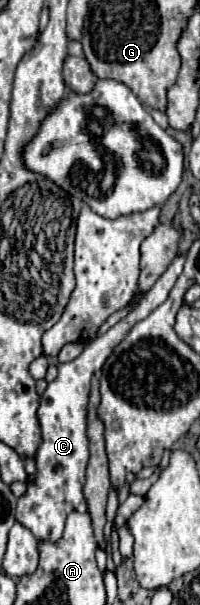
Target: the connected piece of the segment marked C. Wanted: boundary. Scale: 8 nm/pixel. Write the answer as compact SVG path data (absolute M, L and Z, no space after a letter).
M178 255L170 267L162 273L162 277L154 283L154 287L146 293L146 297L114 327L110 327L102 337L94 339L90 345L84 347L84 351L68 363L58 365L58 377L48 383L46 391L40 397L38 407L38 423L42 431L42 443L34 455L36 461L36 473L26 477L26 493L18 497L18 509L16 519L28 527L34 537L38 539L50 539L58 541L64 531L64 523L70 511L78 507L78 503L84 499L82 487L84 487L84 471L88 463L88 441L86 441L86 405L90 395L90 377L98 367L104 365L108 355L114 351L114 347L126 337L126 333L142 319L146 319L158 305L162 305L176 283L178 275L184 267L184 257Z

